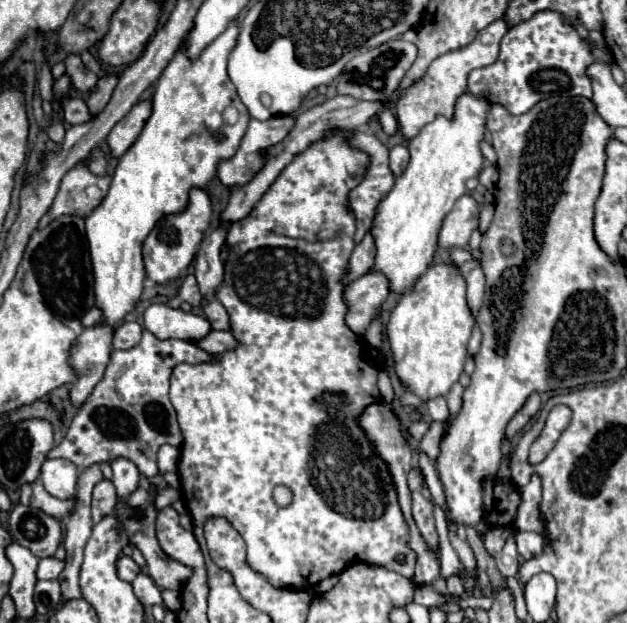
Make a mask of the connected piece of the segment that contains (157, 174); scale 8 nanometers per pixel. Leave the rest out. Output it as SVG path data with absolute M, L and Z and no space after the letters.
M232 20L224 34L208 44L196 60L186 56L186 38L182 40L174 58L158 78L152 96L152 114L144 130L122 154L106 198L86 218L94 294L106 324L86 328L72 348L70 362L78 374L78 380L72 384L72 402L76 402L76 406L84 404L104 376L112 352L114 326L134 308L142 294L146 276L142 262L144 238L162 216L184 210L190 188L208 186L216 174L218 160L232 158L246 132L250 114L226 72L226 62L236 46L238 32L238 22Z

